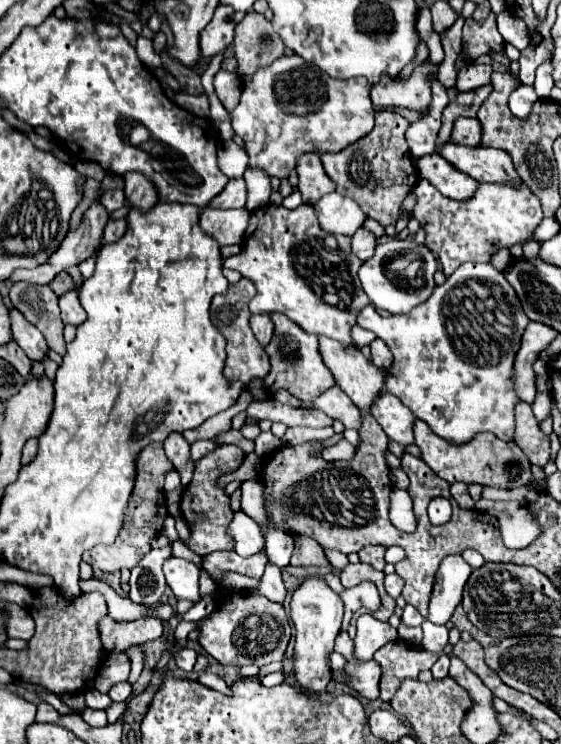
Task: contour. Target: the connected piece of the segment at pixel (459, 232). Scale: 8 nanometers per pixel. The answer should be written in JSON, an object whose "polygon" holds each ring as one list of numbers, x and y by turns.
{"polygon":[[420,178,414,194,418,198,418,204,414,208,414,218,420,222,420,226,426,232,426,248,430,248,440,264,442,264,442,272,446,276,452,276,454,270,464,264,464,262,490,262,490,258,496,254,496,250,500,248,512,248,514,244,524,244,528,240,532,240,534,230,538,228,538,224,542,222,542,208,540,208,540,200,536,200,536,196,532,196,532,192,526,188,526,184,522,184,520,188,512,188,510,184,480,184,476,196,468,202,456,202,444,196,427,180]]}

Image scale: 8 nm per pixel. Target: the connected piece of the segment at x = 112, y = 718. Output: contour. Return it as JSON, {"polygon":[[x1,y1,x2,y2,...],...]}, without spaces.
{"polygon":[[116,702,116,704,110,704,106,708,106,714,108,714,108,723,113,724,122,716,122,712,126,710,128,702]]}

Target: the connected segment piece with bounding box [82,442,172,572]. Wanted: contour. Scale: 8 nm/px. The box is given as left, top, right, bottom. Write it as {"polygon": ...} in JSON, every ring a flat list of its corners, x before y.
{"polygon":[[148,444,136,458,136,484,128,502,128,516,124,518,124,528,112,546,96,546,84,552,82,560,92,568,102,572,118,572,122,568,134,568,140,558,150,552,150,540,160,534,164,518,168,516,166,496,164,496,164,474,172,470,170,460,164,454,162,444]]}

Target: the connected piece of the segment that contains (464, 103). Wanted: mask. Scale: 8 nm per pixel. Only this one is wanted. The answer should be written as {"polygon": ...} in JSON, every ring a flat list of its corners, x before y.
{"polygon":[[492,84,482,86,478,90,472,92,460,92,446,108,442,114,442,126,438,130,438,138,436,138,436,154,440,154,440,147,450,140,450,132,452,132,452,124,456,118,460,116,472,116,476,118,478,108,484,104,484,100,488,98,488,94,492,92]]}

